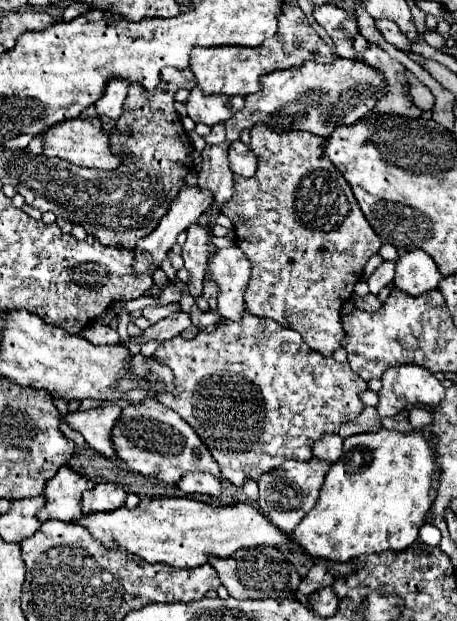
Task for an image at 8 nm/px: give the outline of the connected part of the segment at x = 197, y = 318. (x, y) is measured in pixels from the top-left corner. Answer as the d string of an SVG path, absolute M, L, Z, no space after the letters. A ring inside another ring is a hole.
M223 248L223 250L217 250L215 254L211 254L211 260L209 260L209 266L207 266L207 272L205 272L205 278L213 280L219 288L219 294L217 294L217 308L211 310L211 312L201 312L197 307L196 302L192 299L192 296L183 295L178 302L180 310L183 310L191 315L191 320L197 328L201 326L209 326L215 324L217 320L221 318L229 318L229 320L239 320L243 316L243 308L245 308L245 302L243 302L243 292L249 284L249 278L251 278L251 262L247 260L247 256L239 250L239 248Z

